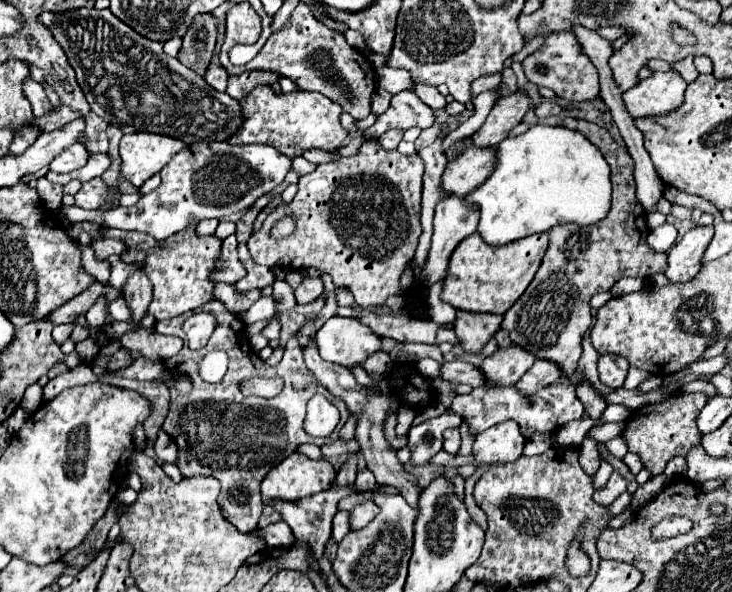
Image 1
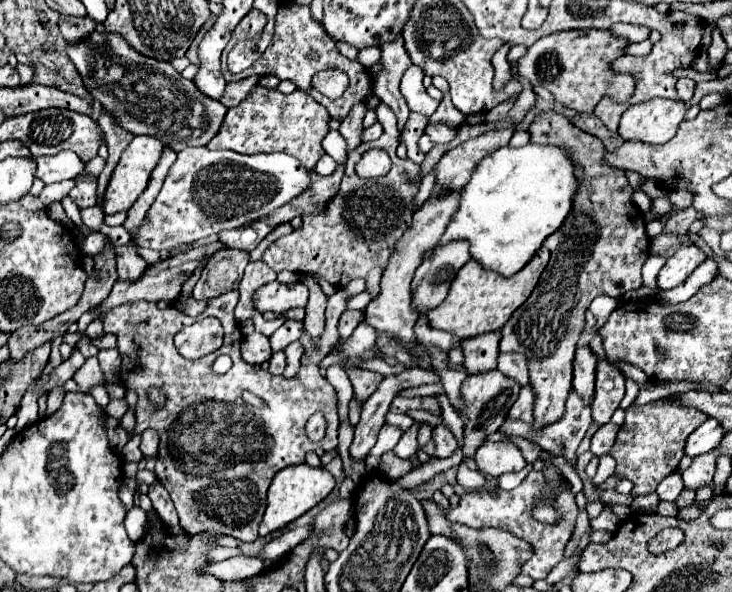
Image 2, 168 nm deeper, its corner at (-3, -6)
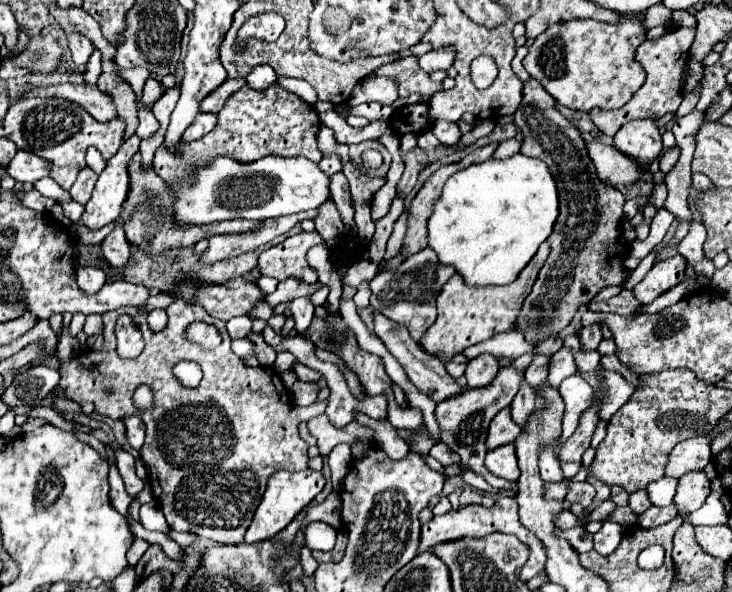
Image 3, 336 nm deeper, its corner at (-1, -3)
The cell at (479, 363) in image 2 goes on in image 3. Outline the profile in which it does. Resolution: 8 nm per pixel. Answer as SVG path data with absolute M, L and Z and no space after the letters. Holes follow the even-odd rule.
M483 353L469 361L464 376L469 388L480 388L493 382L499 370L499 360L489 353Z

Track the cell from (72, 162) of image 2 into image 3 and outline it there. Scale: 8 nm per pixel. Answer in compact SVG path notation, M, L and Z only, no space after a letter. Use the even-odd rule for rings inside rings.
M19 150L17 156L11 160L11 164L7 166L7 172L11 178L15 178L17 182L37 182L39 178L49 176L53 164L49 160L43 160L31 152Z

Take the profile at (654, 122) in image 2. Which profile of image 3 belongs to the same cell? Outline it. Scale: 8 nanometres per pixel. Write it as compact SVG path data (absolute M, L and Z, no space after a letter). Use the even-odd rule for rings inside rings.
M637 118L625 122L623 128L615 134L615 148L629 154L643 166L659 156L663 142L655 118Z

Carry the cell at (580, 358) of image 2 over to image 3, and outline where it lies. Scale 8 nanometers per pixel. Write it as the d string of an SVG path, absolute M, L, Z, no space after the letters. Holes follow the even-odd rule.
M593 324L593 326L583 328L579 340L581 340L581 348L583 348L583 350L597 350L599 342L603 340L603 336L601 336L601 326L599 326L599 324Z

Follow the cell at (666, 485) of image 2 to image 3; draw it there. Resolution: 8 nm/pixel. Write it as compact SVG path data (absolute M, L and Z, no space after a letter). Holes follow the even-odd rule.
M663 476L661 480L653 482L653 484L647 488L651 502L657 504L657 506L673 504L675 490L677 490L677 482L679 482L679 478L673 478L673 476Z

